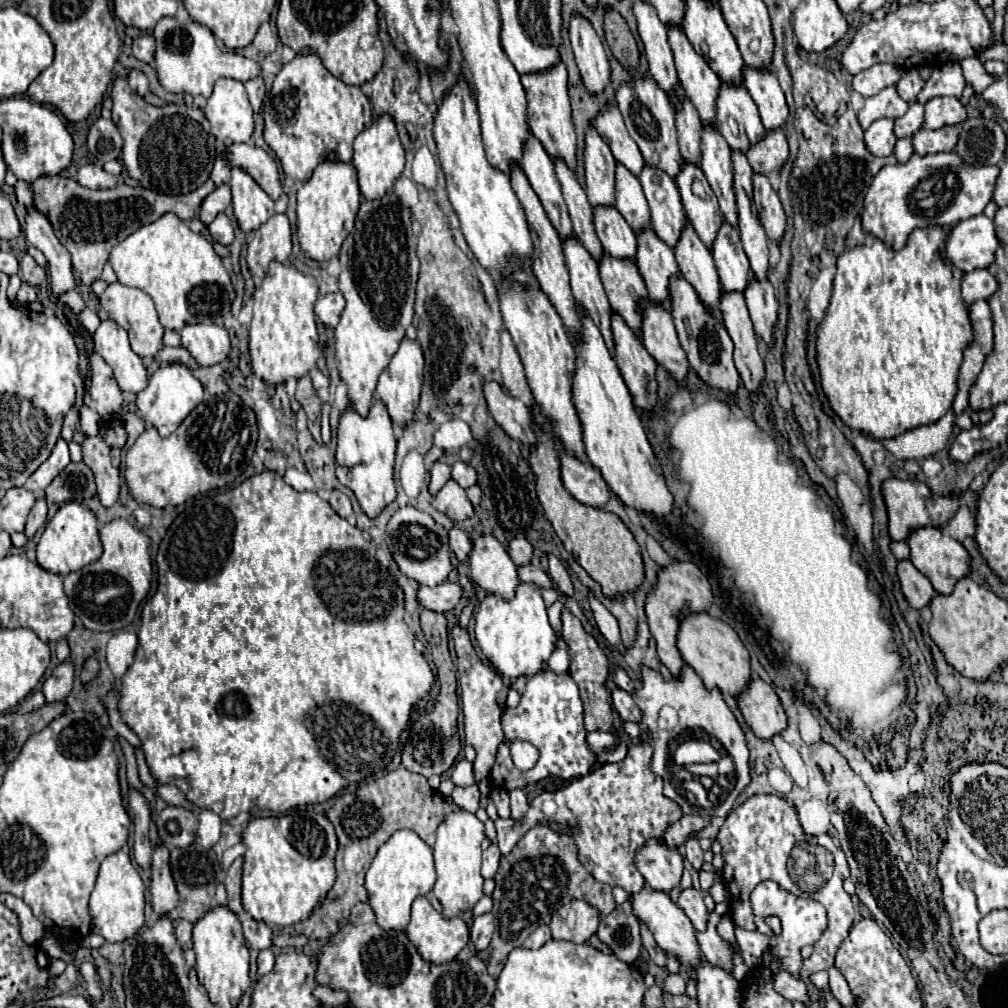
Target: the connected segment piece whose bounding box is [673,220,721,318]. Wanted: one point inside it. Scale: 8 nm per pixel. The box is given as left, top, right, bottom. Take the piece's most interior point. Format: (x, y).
(696, 262)

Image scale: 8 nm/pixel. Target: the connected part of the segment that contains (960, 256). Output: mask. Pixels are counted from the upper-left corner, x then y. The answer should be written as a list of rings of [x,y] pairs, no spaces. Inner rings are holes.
[[[985,214],[961,220],[949,230],[945,240],[945,256],[961,272],[975,268],[987,268],[993,262],[999,240],[993,228],[993,220]]]

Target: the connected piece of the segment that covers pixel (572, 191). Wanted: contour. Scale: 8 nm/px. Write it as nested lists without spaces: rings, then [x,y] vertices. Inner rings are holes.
[[[553,158],[553,164],[555,164],[555,174],[561,182],[563,198],[569,208],[573,230],[575,230],[577,238],[581,240],[581,244],[599,262],[603,256],[603,246],[601,246],[601,242],[595,234],[595,228],[593,228],[593,212],[591,212],[591,204],[587,200],[587,194],[579,186],[575,172],[571,168],[567,168],[567,162],[563,158]]]

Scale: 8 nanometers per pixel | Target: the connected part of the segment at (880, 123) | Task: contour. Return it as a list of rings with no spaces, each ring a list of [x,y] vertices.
[[[891,118],[875,120],[875,124],[871,124],[865,130],[865,144],[873,156],[891,156],[895,142],[897,142],[897,138],[893,134]]]

